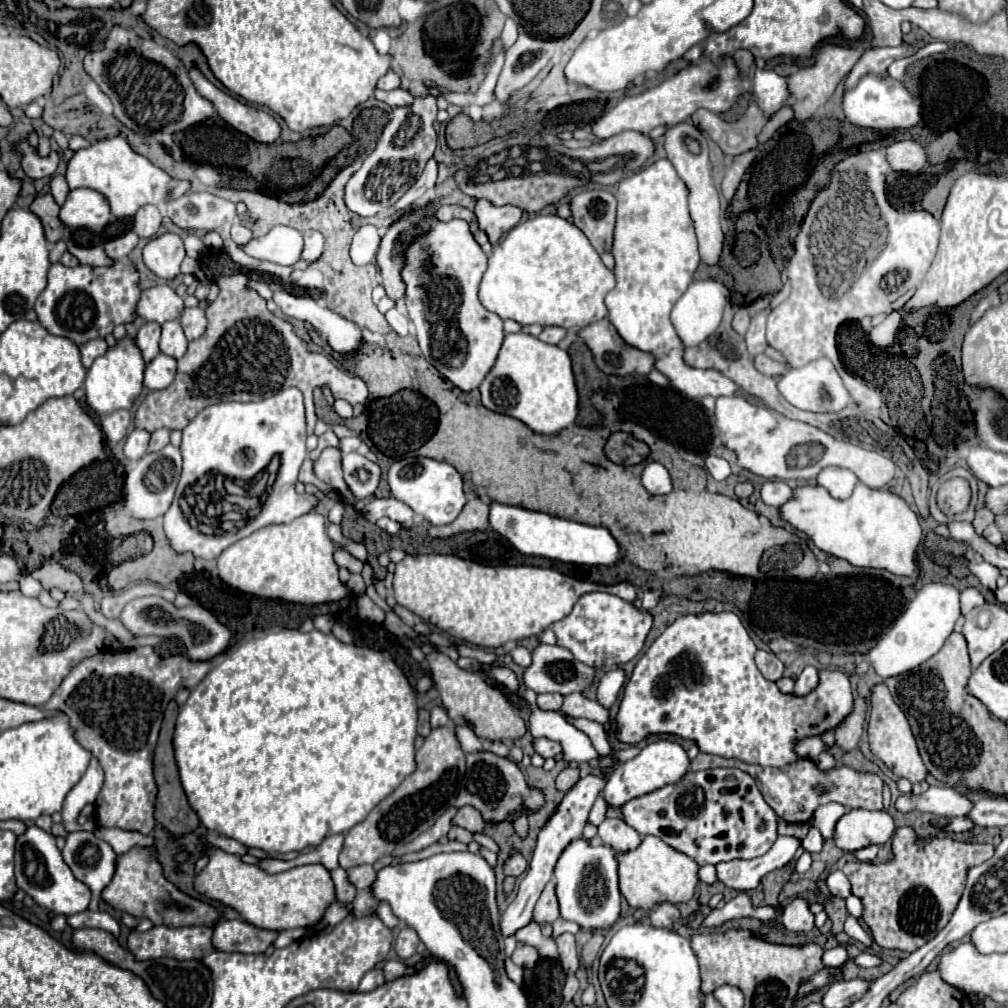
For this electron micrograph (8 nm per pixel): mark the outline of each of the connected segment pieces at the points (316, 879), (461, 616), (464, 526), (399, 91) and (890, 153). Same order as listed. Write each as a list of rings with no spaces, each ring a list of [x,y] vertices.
[[[211,848],[211,852],[207,852],[207,858],[207,866],[195,876],[195,892],[237,910],[245,922],[257,928],[277,932],[301,926],[309,928],[319,922],[325,908],[335,902],[329,870],[319,864],[297,866],[281,874],[269,874],[259,866],[245,864],[237,854],[229,854],[219,848]]]
[[[423,554],[423,556],[405,556],[397,568],[393,578],[395,600],[423,618],[431,622],[439,630],[447,632],[453,638],[467,640],[471,644],[483,648],[499,648],[505,642],[517,642],[523,638],[531,638],[541,634],[551,624],[565,618],[573,604],[587,592],[597,590],[597,584],[581,582],[571,576],[565,576],[557,570],[537,568],[537,566],[485,566],[473,560],[463,560],[457,556],[443,554]]]
[[[471,498],[461,514],[445,526],[431,526],[429,528],[429,536],[433,538],[449,538],[455,536],[459,532],[467,532],[467,530],[485,530],[487,528],[487,518],[489,518],[489,504],[485,504],[479,498]]]
[[[395,88],[391,92],[383,92],[383,90],[377,90],[375,92],[375,98],[377,100],[383,100],[385,104],[389,104],[391,108],[397,108],[397,106],[411,106],[413,104],[413,96],[403,90],[403,88]]]
[[[899,140],[885,148],[889,166],[895,172],[921,172],[927,166],[925,148],[913,140]]]

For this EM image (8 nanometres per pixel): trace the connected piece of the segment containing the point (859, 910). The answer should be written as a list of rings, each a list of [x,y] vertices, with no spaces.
[[[849,896],[845,900],[845,906],[847,906],[847,912],[851,916],[855,916],[855,918],[861,918],[863,916],[863,904],[861,904],[861,900],[857,896]]]

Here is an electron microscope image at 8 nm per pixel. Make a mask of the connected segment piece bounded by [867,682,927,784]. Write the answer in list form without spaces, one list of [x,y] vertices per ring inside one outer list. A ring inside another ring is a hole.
[[[881,682],[881,684],[875,684],[871,688],[871,716],[869,716],[869,726],[867,726],[867,734],[869,734],[869,748],[871,752],[883,760],[883,764],[899,778],[907,778],[909,782],[921,782],[925,780],[927,776],[927,768],[919,756],[919,750],[917,750],[917,744],[915,744],[915,738],[911,734],[911,728],[909,728],[909,722],[905,718],[905,714],[901,712],[901,708],[895,704],[893,696],[889,694],[887,686]]]

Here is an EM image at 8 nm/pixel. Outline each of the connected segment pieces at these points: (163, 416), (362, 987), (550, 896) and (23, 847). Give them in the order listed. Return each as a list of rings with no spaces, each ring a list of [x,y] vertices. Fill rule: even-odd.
[[[233,274],[219,280],[219,296],[205,310],[209,326],[205,334],[189,342],[189,348],[181,360],[177,360],[177,376],[173,384],[163,390],[149,392],[135,414],[135,426],[147,432],[159,428],[183,430],[203,408],[217,402],[253,402],[263,400],[277,392],[277,388],[295,386],[303,392],[307,434],[315,430],[313,390],[329,388],[333,398],[343,398],[349,404],[367,402],[367,384],[353,372],[343,370],[337,362],[319,352],[309,352],[307,342],[301,340],[291,324],[271,314],[265,300],[245,288],[247,276]],[[219,342],[219,352],[217,352]]]
[[[371,970],[371,972],[367,972],[367,976],[361,980],[361,984],[359,984],[359,992],[371,992],[371,990],[375,990],[377,986],[381,986],[381,984],[385,984],[385,978],[383,978],[383,972],[381,970]]]
[[[551,880],[545,886],[545,890],[535,906],[533,922],[543,926],[543,924],[553,924],[557,918],[559,918],[559,904],[557,904],[557,896],[555,896],[555,882]]]
[[[27,824],[25,832],[21,836],[17,836],[15,878],[17,878],[17,886],[25,894],[29,894],[41,908],[45,908],[53,914],[71,916],[71,914],[87,910],[87,906],[89,906],[91,892],[83,882],[79,882],[73,876],[69,866],[63,862],[63,856],[55,844],[55,836],[35,824]]]

